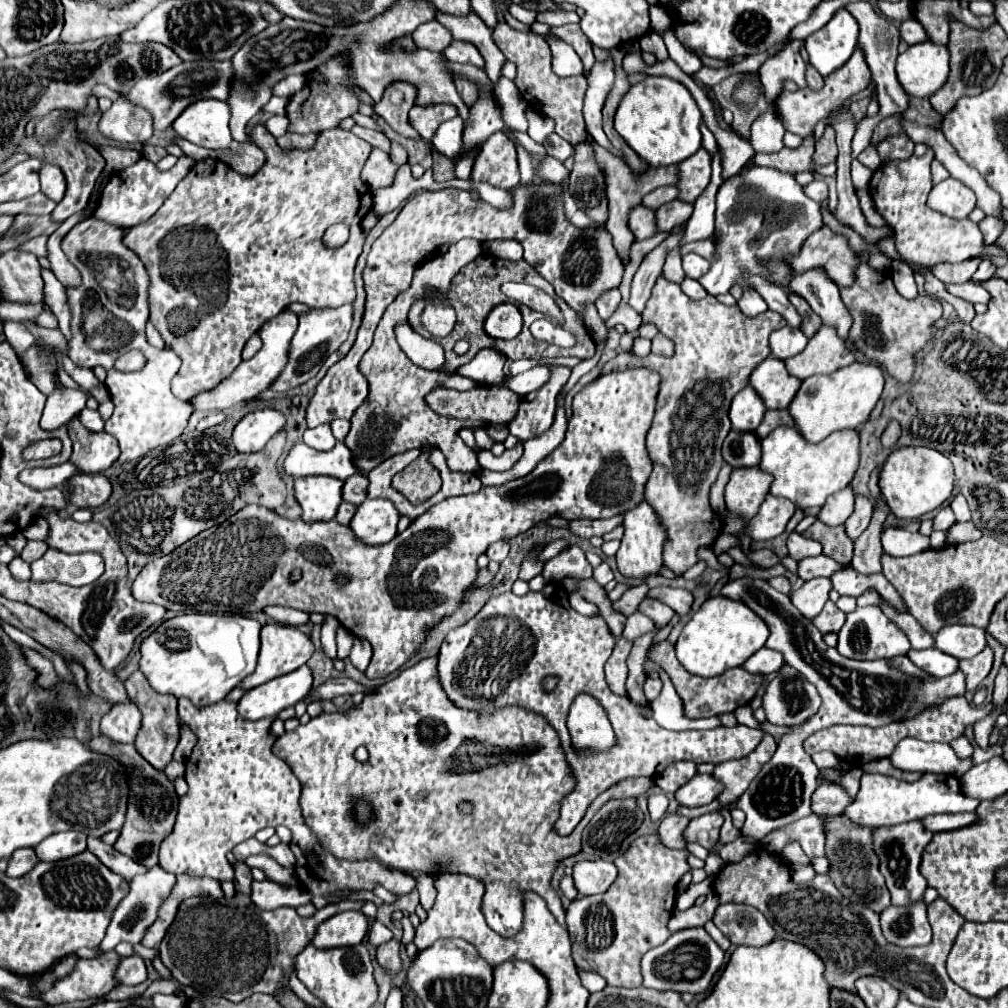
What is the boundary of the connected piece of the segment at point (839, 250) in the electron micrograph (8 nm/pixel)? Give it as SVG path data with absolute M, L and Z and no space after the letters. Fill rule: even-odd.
M827 225L821 231L813 233L799 255L789 255L787 261L791 263L795 275L803 273L805 269L823 265L829 277L839 285L847 287L853 283L853 269L857 265L857 255L849 249L847 239L843 235L833 233Z

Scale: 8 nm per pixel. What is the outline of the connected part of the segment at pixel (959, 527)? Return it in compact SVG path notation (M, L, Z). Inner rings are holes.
M955 523L951 529L949 529L949 535L947 535L947 543L953 543L953 545L959 545L961 541L975 541L977 537L981 537L983 533L971 523Z

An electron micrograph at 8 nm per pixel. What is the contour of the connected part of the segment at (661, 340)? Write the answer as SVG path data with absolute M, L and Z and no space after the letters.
M657 335L657 337L653 339L651 353L655 353L655 355L665 355L665 357L673 357L673 343L671 343L669 339L665 339L663 335Z

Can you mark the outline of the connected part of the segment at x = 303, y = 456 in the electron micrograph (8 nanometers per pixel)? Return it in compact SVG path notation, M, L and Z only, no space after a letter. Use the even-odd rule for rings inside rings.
M303 441L295 443L283 461L283 471L291 477L307 475L329 475L335 479L347 479L357 473L351 461L351 451L343 443L337 443L331 451L317 451L307 447Z

